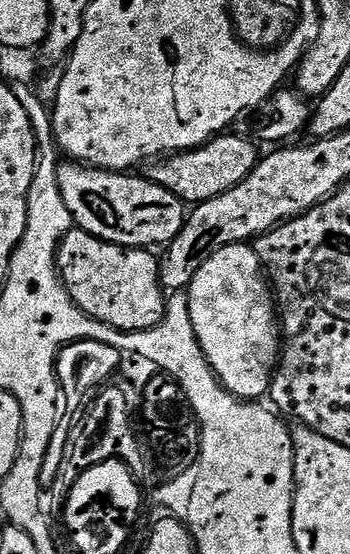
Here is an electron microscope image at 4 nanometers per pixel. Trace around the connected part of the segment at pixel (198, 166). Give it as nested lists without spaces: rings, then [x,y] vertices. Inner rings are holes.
[[[217,135],[196,149],[187,149],[185,153],[174,153],[149,164],[146,169],[148,180],[170,191],[179,201],[195,207],[203,201],[214,199],[242,183],[256,170],[258,148],[255,140],[244,137]]]

